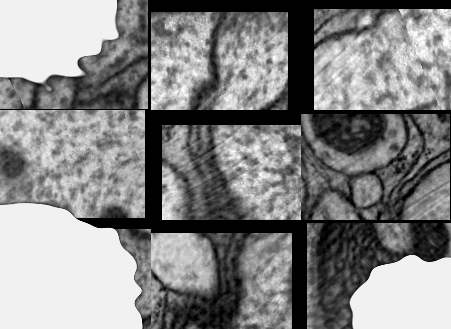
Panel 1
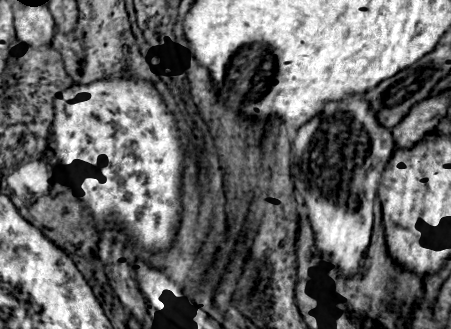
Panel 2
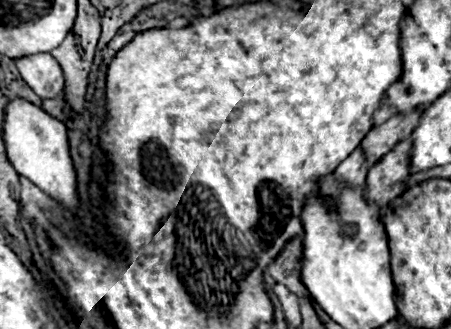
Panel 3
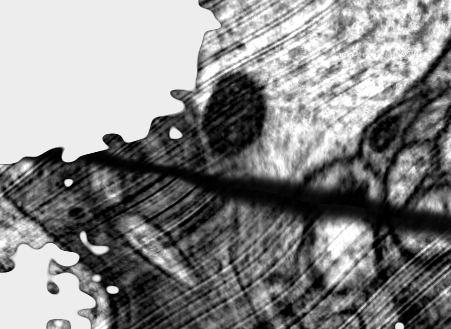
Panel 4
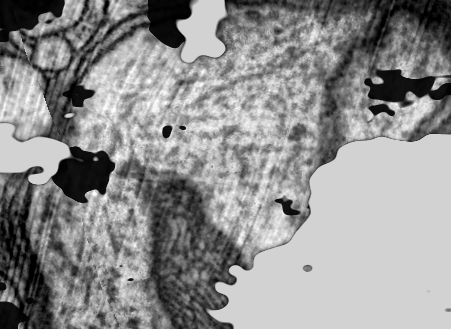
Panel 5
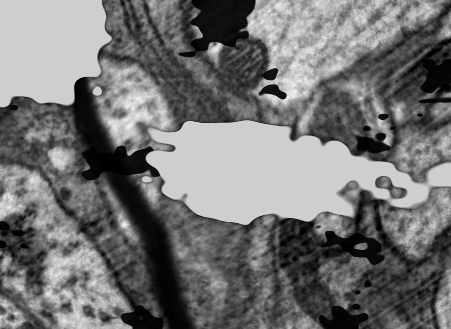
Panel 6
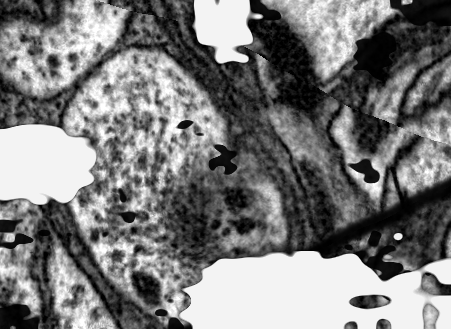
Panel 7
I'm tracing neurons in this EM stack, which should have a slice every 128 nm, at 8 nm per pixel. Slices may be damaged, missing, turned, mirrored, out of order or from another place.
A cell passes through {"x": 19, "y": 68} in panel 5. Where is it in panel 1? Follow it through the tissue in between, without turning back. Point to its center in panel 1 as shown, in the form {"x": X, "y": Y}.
{"x": 178, "y": 256}

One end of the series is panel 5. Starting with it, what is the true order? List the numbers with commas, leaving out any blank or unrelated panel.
5, 1, 3, 4, 2, 6, 7

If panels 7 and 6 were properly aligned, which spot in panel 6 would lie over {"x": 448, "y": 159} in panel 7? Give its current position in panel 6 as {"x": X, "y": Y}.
{"x": 422, "y": 139}

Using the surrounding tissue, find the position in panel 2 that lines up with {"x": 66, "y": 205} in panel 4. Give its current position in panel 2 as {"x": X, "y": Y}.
{"x": 73, "y": 226}

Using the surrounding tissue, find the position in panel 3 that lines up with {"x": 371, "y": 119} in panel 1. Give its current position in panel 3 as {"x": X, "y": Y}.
{"x": 43, "y": 2}

